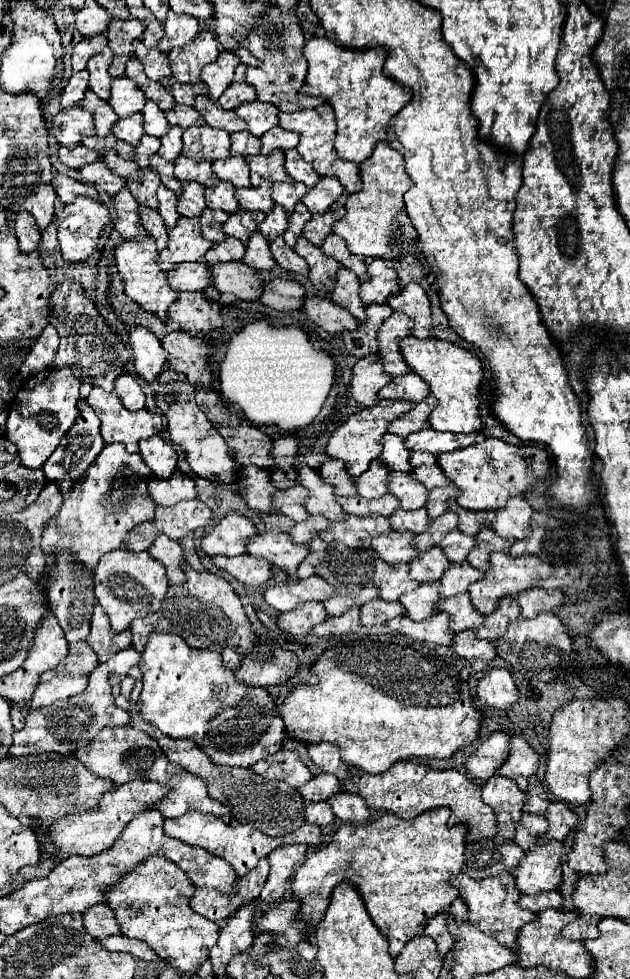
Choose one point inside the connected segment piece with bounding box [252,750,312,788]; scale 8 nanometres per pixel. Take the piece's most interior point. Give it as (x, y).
(284, 765)

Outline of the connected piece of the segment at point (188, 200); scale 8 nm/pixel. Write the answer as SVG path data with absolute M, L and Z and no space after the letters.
M184 182L182 194L178 198L178 214L186 216L186 218L194 218L200 216L200 212L206 208L204 204L204 186L200 186L198 182Z

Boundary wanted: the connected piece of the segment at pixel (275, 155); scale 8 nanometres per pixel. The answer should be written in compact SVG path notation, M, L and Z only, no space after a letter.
M274 150L268 156L256 154L256 156L244 156L250 164L250 182L252 186L258 186L260 180L270 180L270 182L290 182L292 178L284 170L284 152Z

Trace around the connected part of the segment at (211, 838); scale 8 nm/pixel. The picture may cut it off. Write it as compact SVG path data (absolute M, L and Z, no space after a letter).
M188 812L180 818L164 818L164 832L168 834L170 838L176 838L176 840L182 840L186 844L192 844L192 846L200 846L216 856L220 856L222 860L226 860L228 864L234 866L234 872L238 876L244 876L248 874L260 858L266 858L274 848L280 848L284 844L310 844L310 846L318 846L320 844L320 826L314 826L314 824L302 824L296 832L292 834L286 834L286 836L280 836L280 838L272 838L272 836L266 836L262 834L260 830L248 826L248 824L240 824L236 828L224 824L220 818L212 816L212 814L204 814L204 812Z

